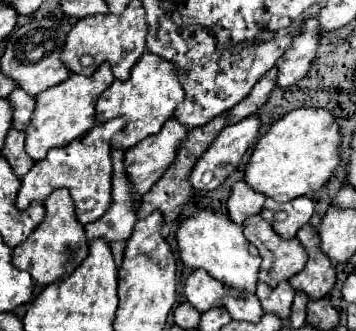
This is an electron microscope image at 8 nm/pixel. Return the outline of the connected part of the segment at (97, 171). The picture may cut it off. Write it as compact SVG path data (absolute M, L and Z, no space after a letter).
M113 118L103 124L93 126L87 134L75 138L75 142L53 148L47 152L47 156L23 176L21 190L17 194L17 208L27 208L29 202L45 202L47 196L57 188L69 188L71 196L75 200L75 212L77 218L83 220L83 224L99 220L111 206L111 176L113 176L113 164L111 164L111 136L119 132L127 124L127 118Z

